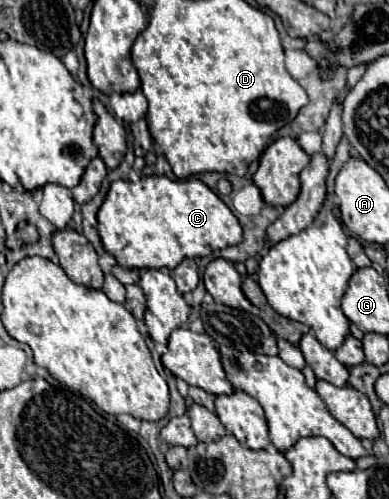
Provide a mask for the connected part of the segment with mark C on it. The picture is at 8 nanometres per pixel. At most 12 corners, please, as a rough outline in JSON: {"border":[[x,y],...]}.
{"border":[[114,181],[102,247],[124,269],[174,269],[242,241],[202,181]]}

